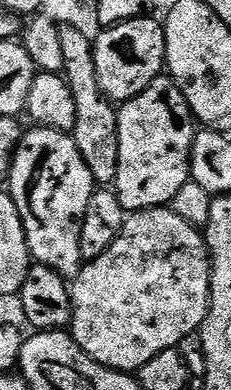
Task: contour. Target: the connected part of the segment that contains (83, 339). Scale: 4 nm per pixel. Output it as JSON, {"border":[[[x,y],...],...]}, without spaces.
{"border":[[[171,207],[151,208],[145,212],[131,213],[125,219],[122,234],[118,234],[118,238],[114,238],[114,246],[110,246],[110,250],[106,250],[106,254],[85,263],[79,274],[76,275],[76,279],[71,281],[70,291],[72,294],[70,331],[73,338],[78,342],[78,346],[82,346],[85,354],[102,366],[113,368],[116,372],[139,373],[140,368],[146,366],[146,362],[150,362],[150,358],[162,354],[162,350],[179,348],[186,337],[197,335],[203,328],[204,320],[208,316],[208,300],[212,297],[212,266],[208,259],[208,242],[199,227],[186,222],[185,218],[180,218],[178,214],[172,211]]]}

